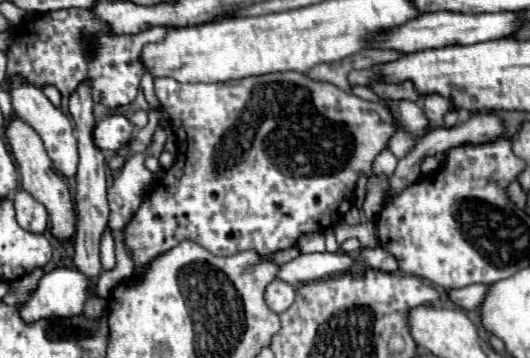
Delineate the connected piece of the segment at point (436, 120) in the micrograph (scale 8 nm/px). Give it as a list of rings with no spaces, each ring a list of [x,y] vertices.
[[[428,95],[428,97],[424,99],[424,107],[426,107],[428,115],[430,115],[430,127],[432,127],[432,129],[438,127],[438,125],[442,125],[442,117],[444,117],[448,111],[454,109],[452,103],[450,103],[448,99],[442,99],[440,95]]]

